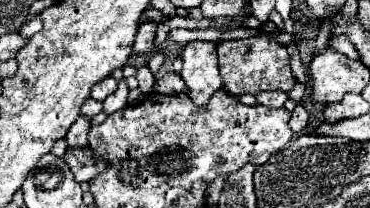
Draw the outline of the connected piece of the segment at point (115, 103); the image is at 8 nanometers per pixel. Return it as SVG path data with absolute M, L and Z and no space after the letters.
M120 81L118 83L118 89L112 95L106 97L106 101L104 101L104 113L106 115L112 115L114 111L122 109L126 105L126 97L128 97L128 87L126 87L124 81Z

